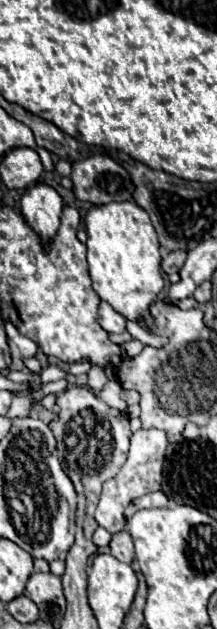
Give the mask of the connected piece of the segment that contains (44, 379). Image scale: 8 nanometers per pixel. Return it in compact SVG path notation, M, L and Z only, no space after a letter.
M48 365L41 372L41 383L46 384L66 377L66 373L57 366Z

